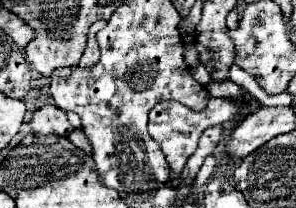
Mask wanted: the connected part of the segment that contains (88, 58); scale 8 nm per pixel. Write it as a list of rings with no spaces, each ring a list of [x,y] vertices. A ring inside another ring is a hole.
[[[97,20],[97,22],[95,22],[91,28],[89,28],[87,46],[85,46],[85,52],[83,52],[83,56],[81,56],[79,66],[87,68],[87,66],[97,64],[97,60],[99,60],[99,46],[97,46],[97,38],[95,38],[95,34],[97,34],[97,30],[101,30],[105,24],[107,24],[105,20]]]

